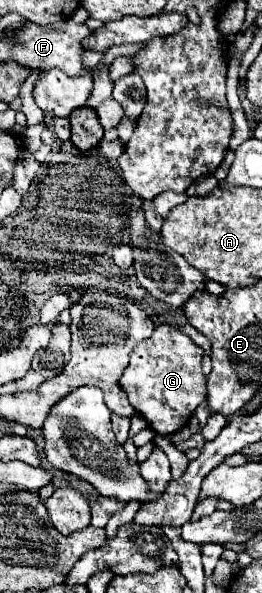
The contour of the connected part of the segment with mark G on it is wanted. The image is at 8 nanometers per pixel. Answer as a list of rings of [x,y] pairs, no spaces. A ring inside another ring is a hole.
[[[169,323],[157,325],[149,339],[133,347],[129,365],[121,377],[121,389],[127,393],[133,409],[141,413],[155,433],[173,435],[183,429],[193,417],[197,405],[205,401],[207,385],[201,371],[201,357],[201,347]]]

